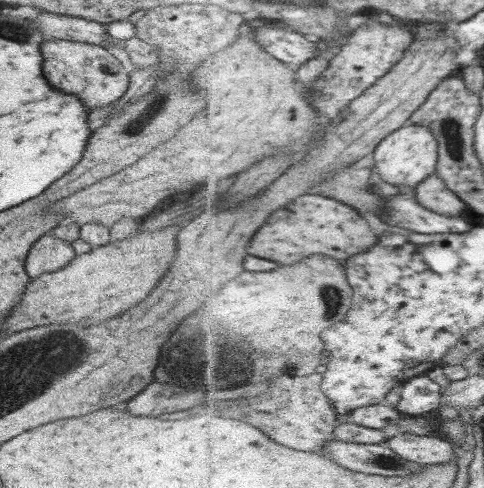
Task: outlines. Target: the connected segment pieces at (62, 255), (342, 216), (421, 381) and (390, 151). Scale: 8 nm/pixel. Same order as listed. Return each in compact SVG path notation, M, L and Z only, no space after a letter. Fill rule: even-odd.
M45 234L32 245L25 261L25 269L29 278L33 279L64 268L75 256L71 242L66 242L54 234Z
M308 194L298 200L298 204L274 214L274 220L270 220L254 238L250 254L290 264L312 254L328 254L338 260L348 260L354 254L374 248L381 241L378 234L372 230L370 222L352 206L326 196Z
M428 375L418 376L402 388L397 408L403 414L435 415L443 404L442 386Z
M410 125L393 132L375 152L380 179L402 187L417 187L429 176L439 170L441 158L441 142L432 127L426 125Z

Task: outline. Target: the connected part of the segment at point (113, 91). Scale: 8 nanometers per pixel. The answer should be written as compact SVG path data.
M46 40L42 42L44 76L46 80L66 92L76 94L88 108L100 108L122 98L129 87L129 74L121 63L104 47L69 40Z

